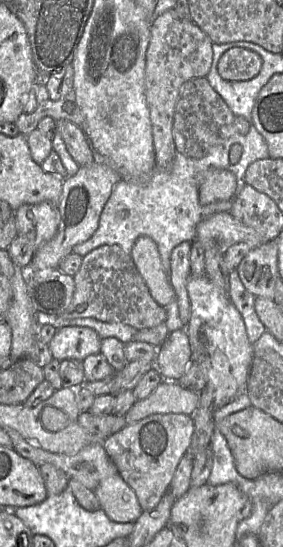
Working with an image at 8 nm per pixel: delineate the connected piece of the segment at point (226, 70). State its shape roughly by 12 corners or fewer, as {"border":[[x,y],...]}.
{"border":[[245,48],[223,53],[217,69],[228,81],[247,81],[262,58]]}

